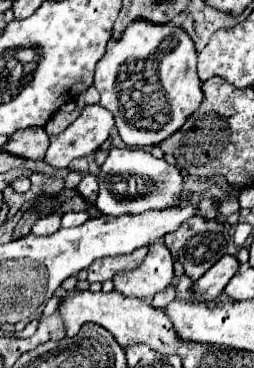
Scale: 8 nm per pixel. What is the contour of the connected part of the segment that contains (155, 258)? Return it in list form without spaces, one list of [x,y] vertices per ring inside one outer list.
[[[159,240],[149,246],[149,254],[145,262],[135,272],[125,272],[121,276],[113,278],[115,290],[119,290],[125,296],[151,300],[155,294],[163,292],[173,284],[175,270],[173,270],[173,258],[171,252],[167,252],[167,246]]]

